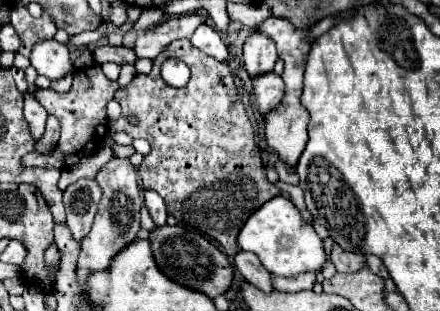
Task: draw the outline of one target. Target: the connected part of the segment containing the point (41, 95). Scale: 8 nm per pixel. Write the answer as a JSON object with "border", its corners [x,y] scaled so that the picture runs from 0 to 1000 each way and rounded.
{"border":[[[216,209],[207,222],[170,228],[166,280],[152,299],[130,299],[120,286],[84,286],[80,318],[107,350],[107,363],[125,370],[139,395],[139,447],[134,447],[130,473],[120,479],[120,492],[111,492],[111,498],[89,498],[80,486],[52,498],[52,511],[48,511],[52,537],[102,537],[102,543],[111,543],[111,537],[130,537],[130,543],[166,537],[180,524],[184,505],[216,486],[220,466],[243,434],[239,344],[257,318],[266,286],[270,286],[270,267],[248,260],[225,209]]]}

